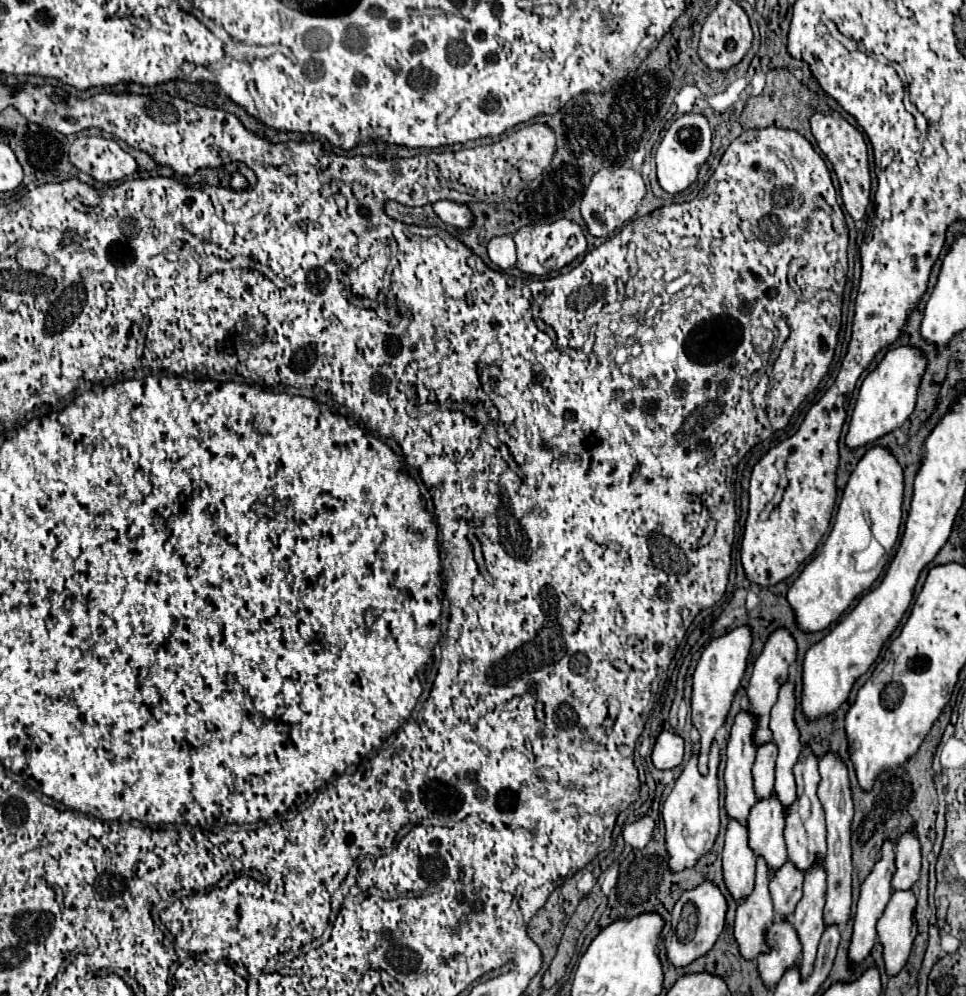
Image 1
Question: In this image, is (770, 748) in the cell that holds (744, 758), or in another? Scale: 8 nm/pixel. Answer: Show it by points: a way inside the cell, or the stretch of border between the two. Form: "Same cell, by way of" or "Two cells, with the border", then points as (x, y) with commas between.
Two cells, with the border (756, 748), (756, 759), (755, 764), (752, 768), (752, 778), (754, 781), (754, 790), (758, 800)

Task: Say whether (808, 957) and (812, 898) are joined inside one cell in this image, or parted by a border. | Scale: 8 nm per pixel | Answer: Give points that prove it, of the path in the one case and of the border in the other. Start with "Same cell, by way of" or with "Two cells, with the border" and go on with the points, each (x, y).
Same cell, by way of (808, 928)

